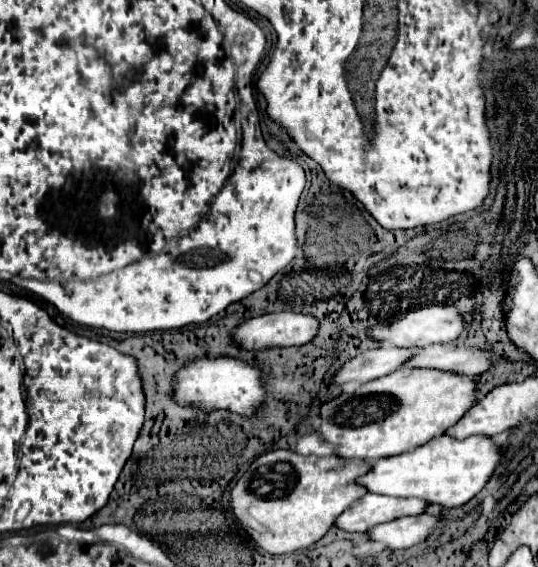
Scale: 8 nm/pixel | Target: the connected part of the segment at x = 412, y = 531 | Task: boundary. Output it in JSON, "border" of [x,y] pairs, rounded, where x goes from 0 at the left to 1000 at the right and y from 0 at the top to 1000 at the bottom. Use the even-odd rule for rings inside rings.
{"border":[[[770,908],[770,912],[743,912],[721,922],[703,922],[680,937],[688,954],[710,958],[717,968],[755,968],[792,951],[803,937],[810,912],[803,908]]]}

